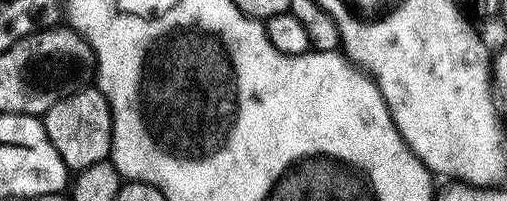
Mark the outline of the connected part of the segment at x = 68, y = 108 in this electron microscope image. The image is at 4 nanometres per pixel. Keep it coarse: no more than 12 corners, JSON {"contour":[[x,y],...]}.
{"contour":[[98,87],[41,120],[59,168],[84,177],[111,155],[111,105]]}

